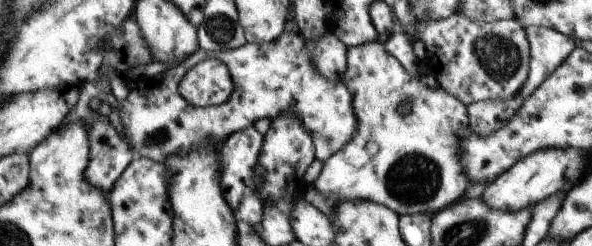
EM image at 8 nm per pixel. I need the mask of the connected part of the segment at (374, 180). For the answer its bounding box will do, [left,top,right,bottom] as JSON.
[311,42,469,216]

